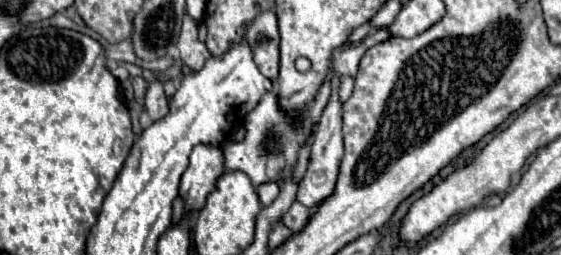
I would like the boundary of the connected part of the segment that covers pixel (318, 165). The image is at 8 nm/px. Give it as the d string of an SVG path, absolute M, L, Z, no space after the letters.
M334 76L332 78L332 94L330 94L330 100L322 112L322 118L320 118L320 124L318 124L318 130L316 130L316 136L314 136L314 142L312 142L312 148L310 148L310 164L308 164L308 170L302 178L302 182L298 184L298 194L296 194L296 200L308 208L316 208L318 202L322 202L324 198L328 198L332 192L334 192L334 186L336 186L336 176L338 176L338 166L340 166L340 160L344 156L344 144L342 144L342 104L338 102L338 78Z

